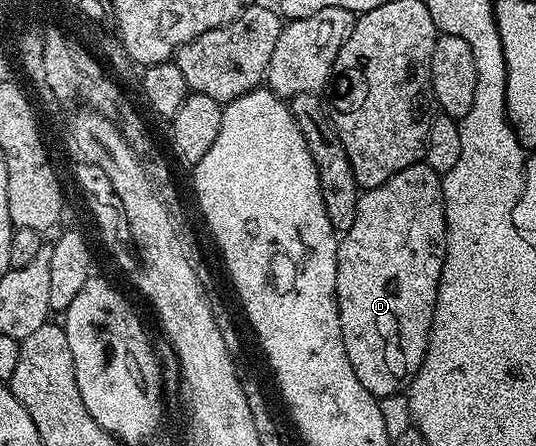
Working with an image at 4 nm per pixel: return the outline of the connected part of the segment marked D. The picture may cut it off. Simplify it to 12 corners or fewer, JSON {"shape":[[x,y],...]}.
{"shape":[[426,161],[362,191],[335,299],[353,372],[406,391],[447,254]]}

